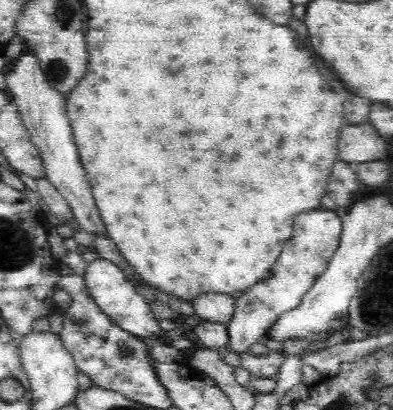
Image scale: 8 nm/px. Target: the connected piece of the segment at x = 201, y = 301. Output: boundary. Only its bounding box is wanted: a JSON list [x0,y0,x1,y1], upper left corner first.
[191,293,235,324]

